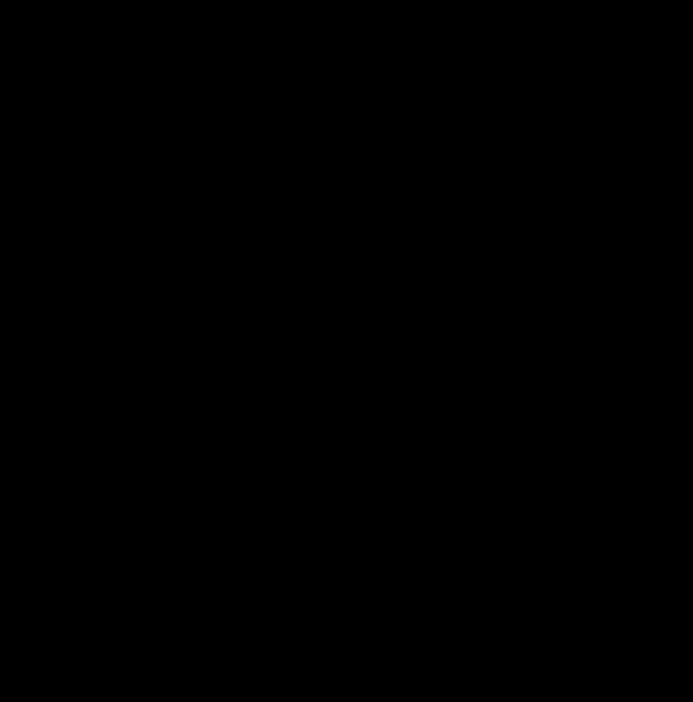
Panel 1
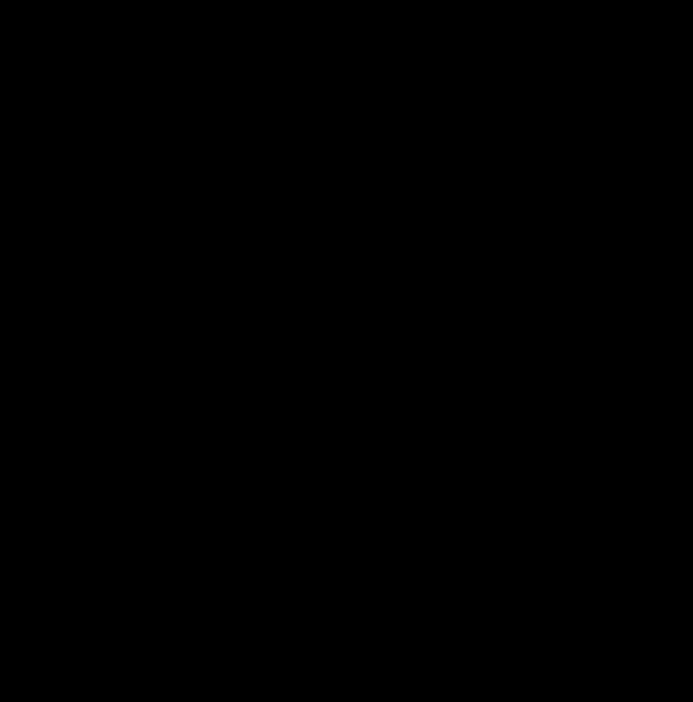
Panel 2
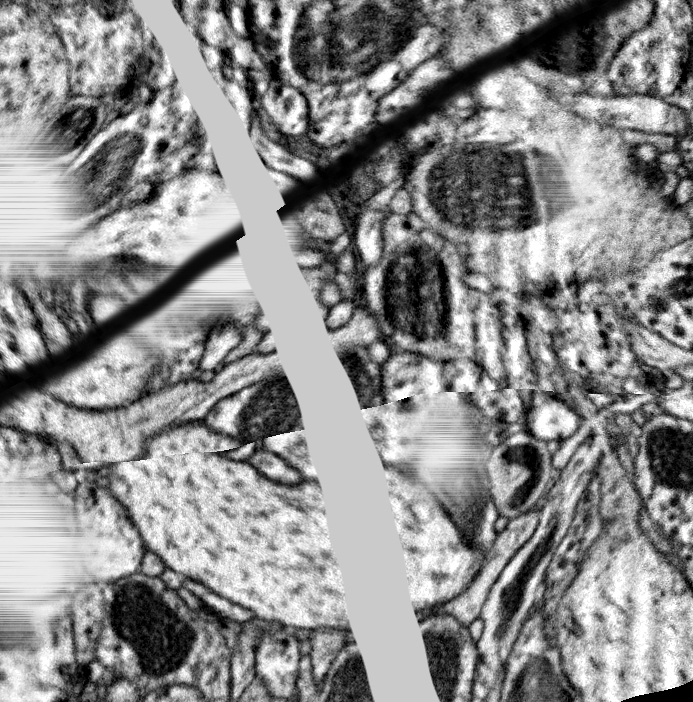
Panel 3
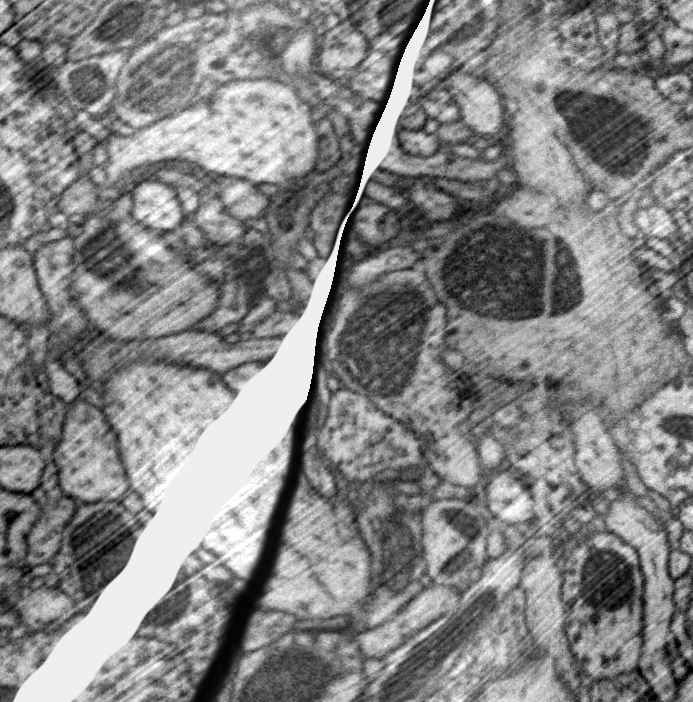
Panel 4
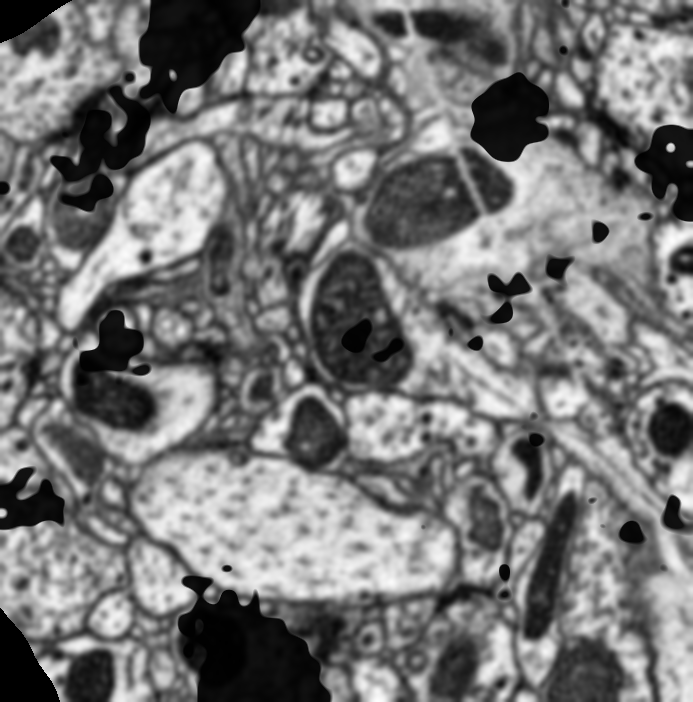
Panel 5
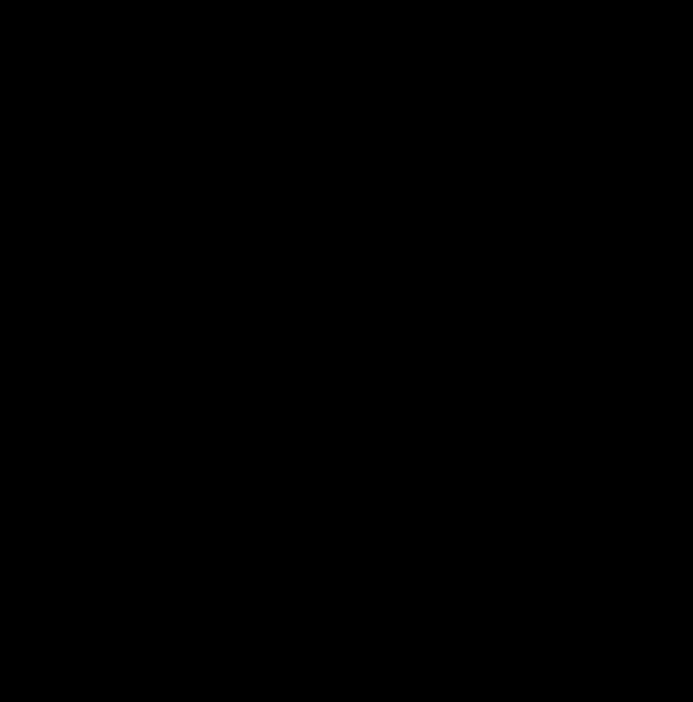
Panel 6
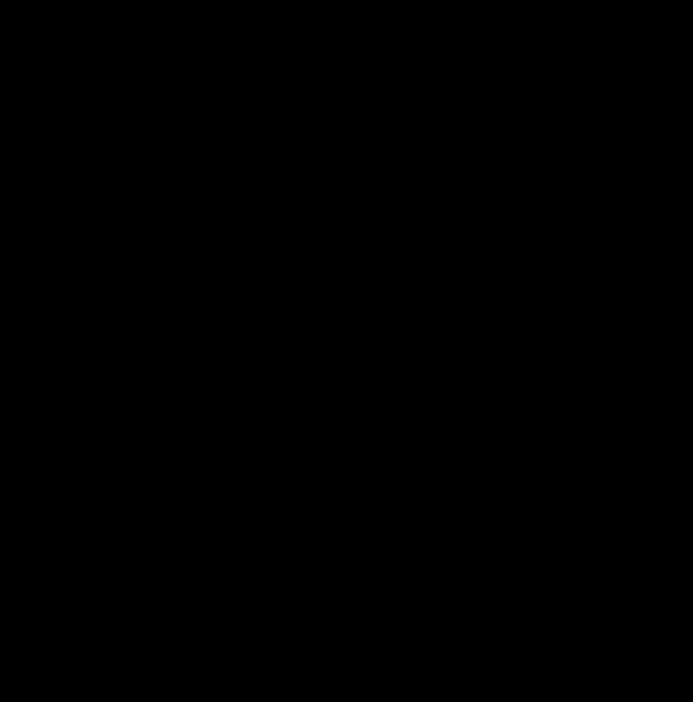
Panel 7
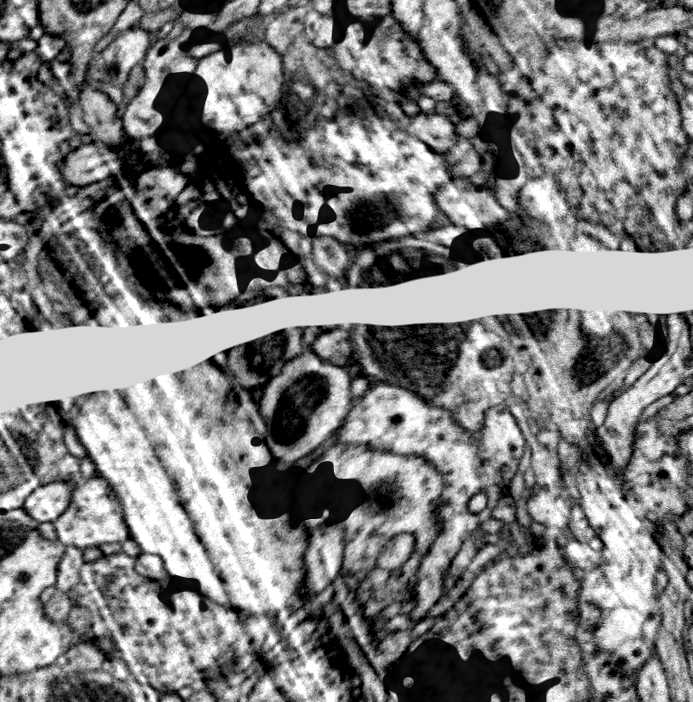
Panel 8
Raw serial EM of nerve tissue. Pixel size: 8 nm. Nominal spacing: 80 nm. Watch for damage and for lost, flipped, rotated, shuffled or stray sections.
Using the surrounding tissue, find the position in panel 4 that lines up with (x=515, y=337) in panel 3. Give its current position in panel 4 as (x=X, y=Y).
(x=457, y=410)

